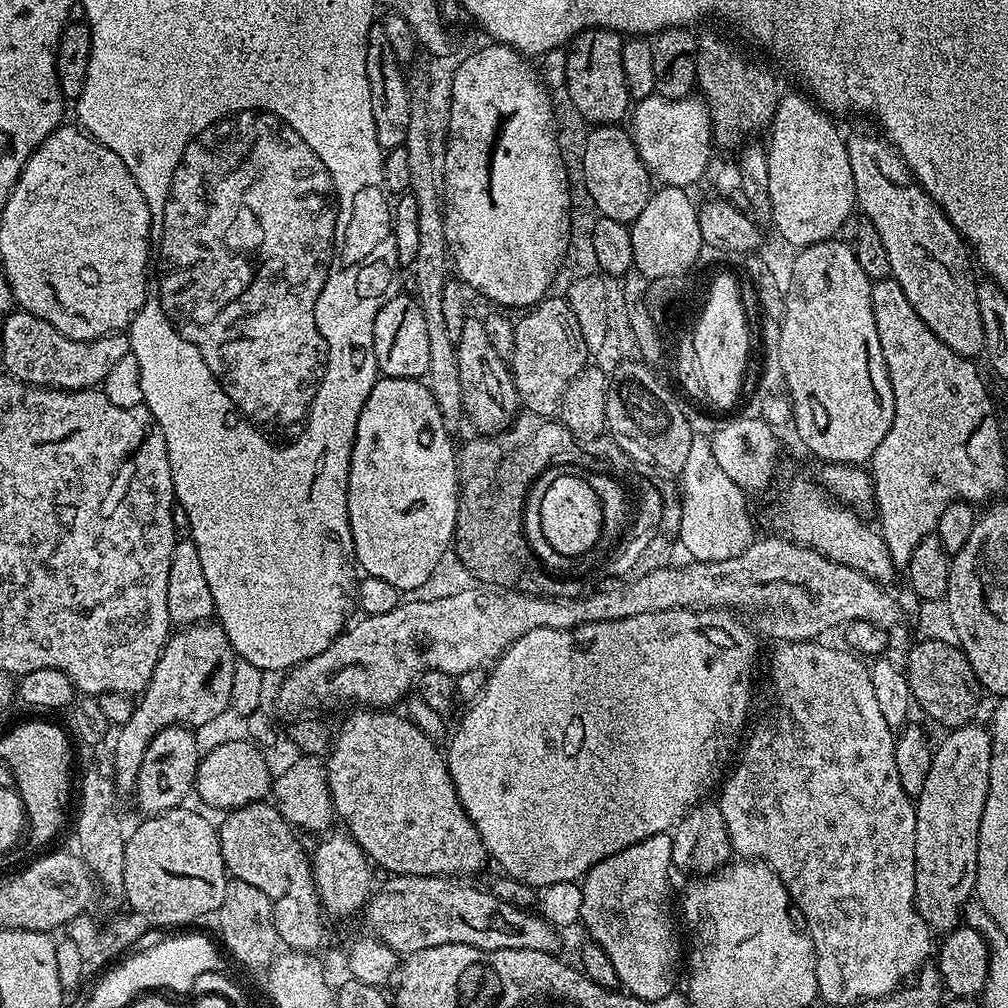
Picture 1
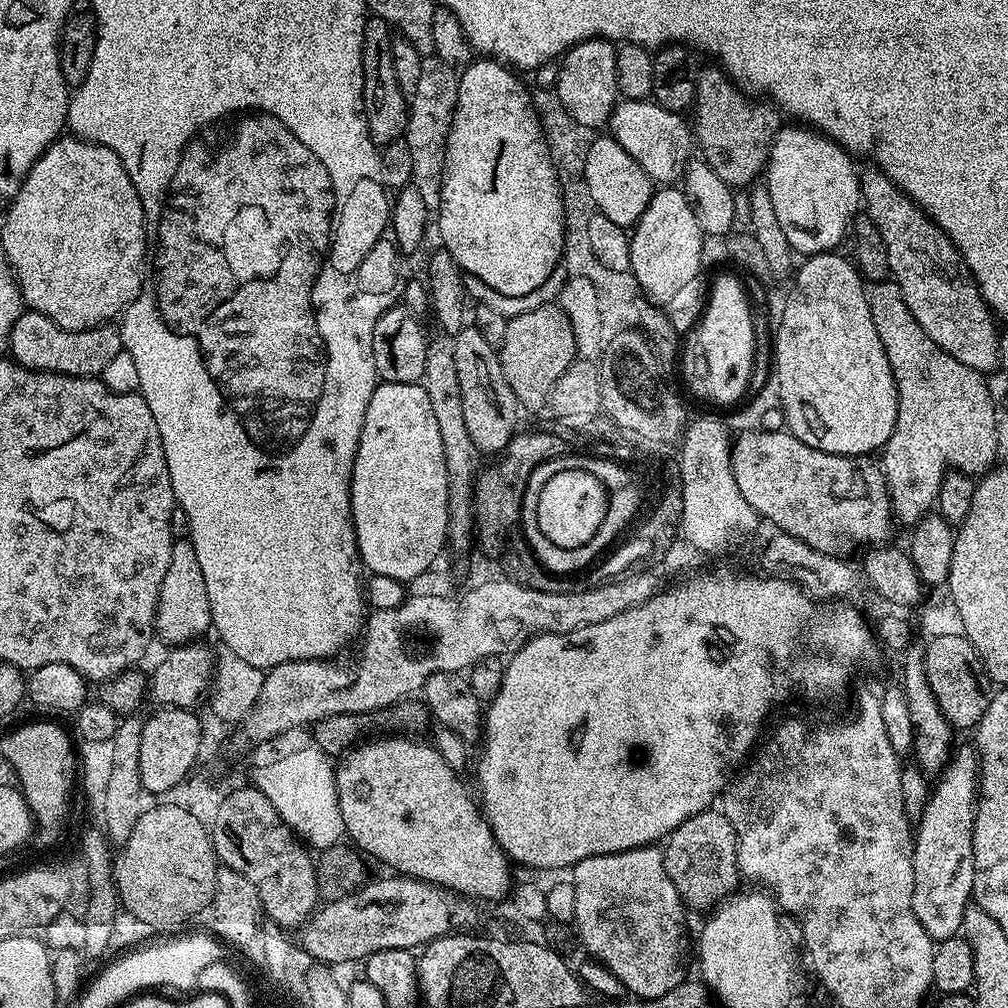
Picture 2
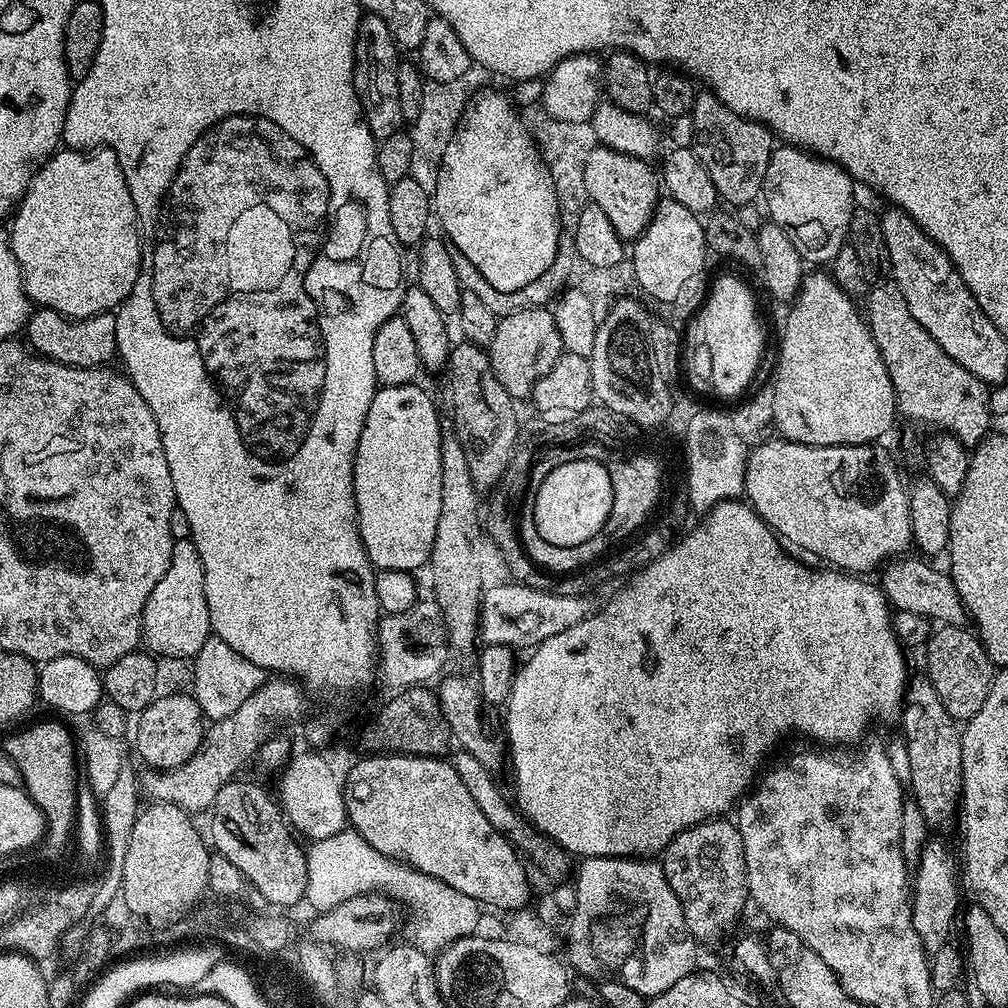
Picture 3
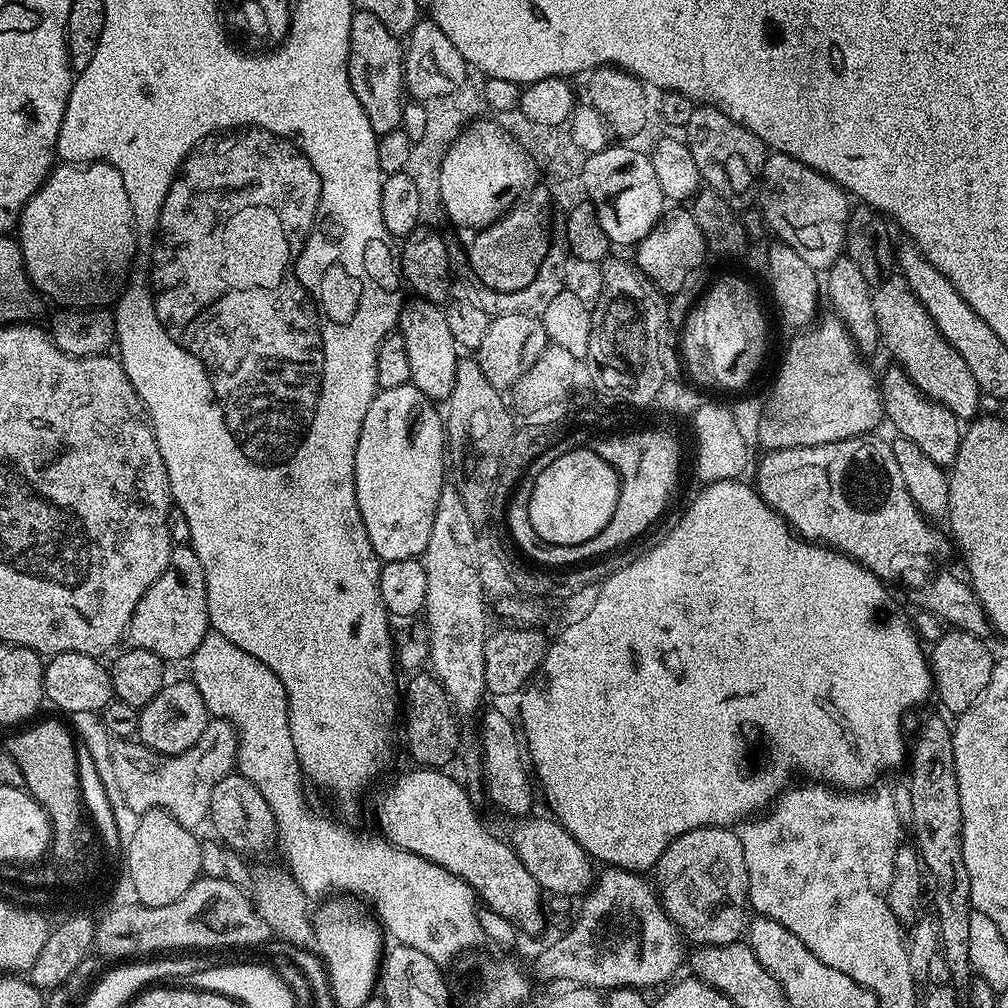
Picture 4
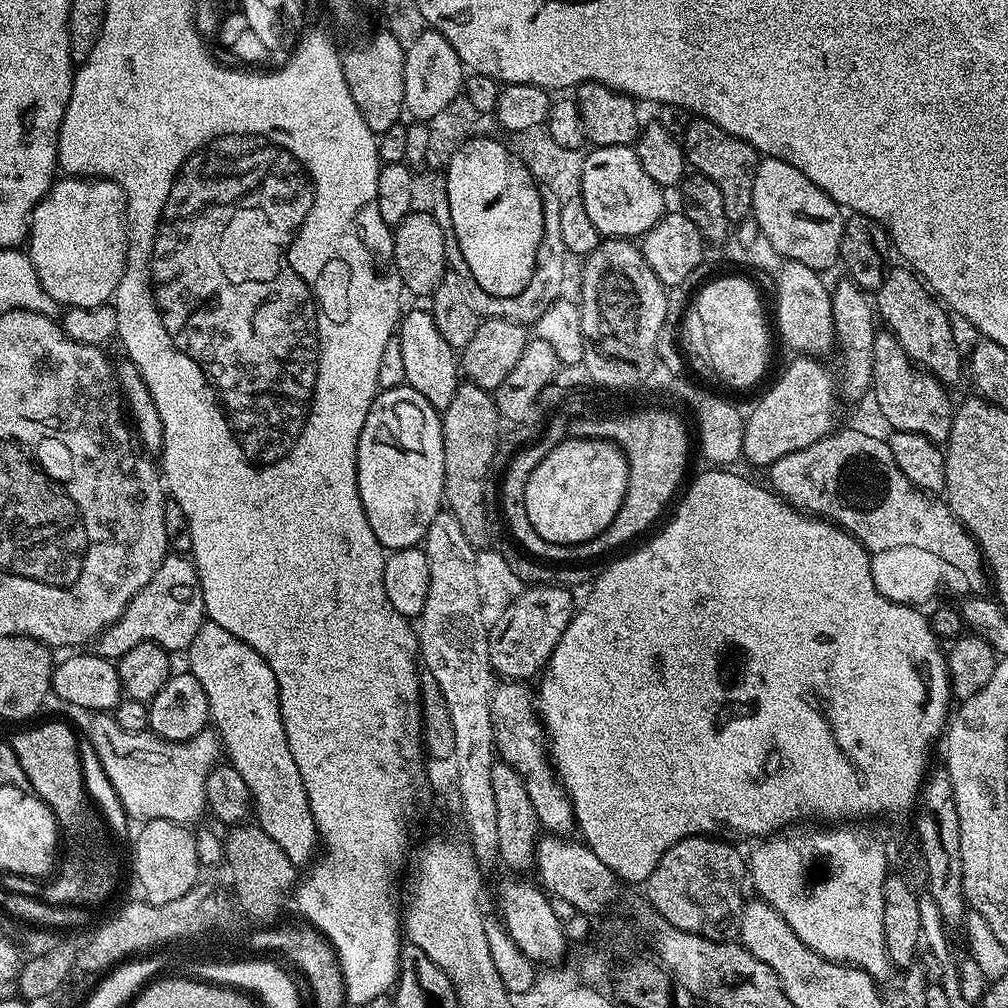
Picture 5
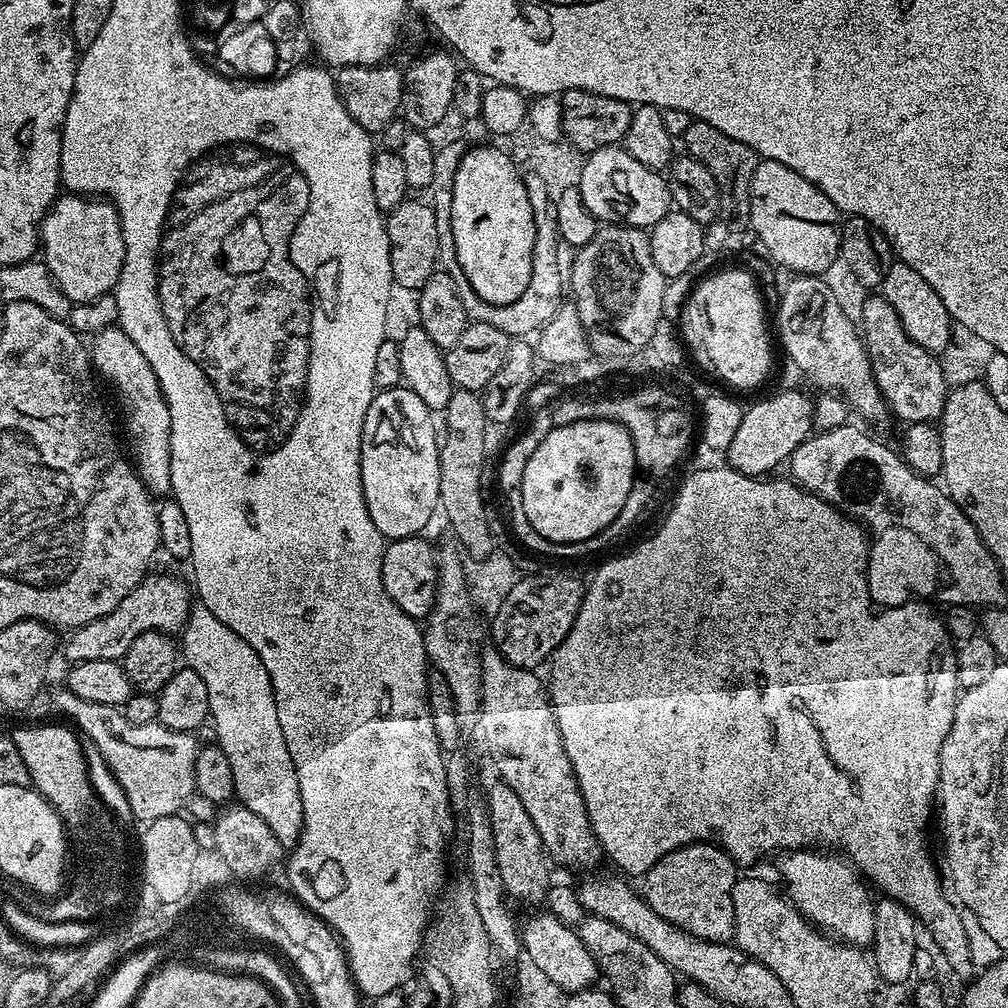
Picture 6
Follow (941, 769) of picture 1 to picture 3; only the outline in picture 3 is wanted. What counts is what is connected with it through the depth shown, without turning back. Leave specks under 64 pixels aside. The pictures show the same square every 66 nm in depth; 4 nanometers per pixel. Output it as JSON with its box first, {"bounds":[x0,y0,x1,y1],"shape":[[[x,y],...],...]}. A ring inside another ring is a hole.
{"bounds":[912,841,958,955],"shape":[[[929,841],[920,856],[920,863],[916,866],[912,880],[912,917],[914,918],[914,930],[918,930],[918,936],[922,939],[923,948],[929,955],[935,955],[938,950],[947,947],[949,936],[954,922],[958,920],[958,864],[956,864],[947,848],[935,842]]]}

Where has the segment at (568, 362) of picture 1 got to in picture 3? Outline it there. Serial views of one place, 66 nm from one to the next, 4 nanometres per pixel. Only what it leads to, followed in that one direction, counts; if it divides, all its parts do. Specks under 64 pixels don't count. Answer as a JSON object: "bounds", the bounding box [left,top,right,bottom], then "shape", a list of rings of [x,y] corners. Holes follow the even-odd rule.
{"bounds":[486,307,566,401],"shape":[[[547,307],[543,308],[521,308],[514,312],[501,315],[496,322],[494,338],[486,346],[490,366],[494,370],[494,378],[502,382],[506,394],[512,396],[513,401],[527,401],[531,397],[534,386],[554,367],[561,356],[565,355],[566,349],[562,338],[559,336],[558,326],[555,322],[555,314]]]}

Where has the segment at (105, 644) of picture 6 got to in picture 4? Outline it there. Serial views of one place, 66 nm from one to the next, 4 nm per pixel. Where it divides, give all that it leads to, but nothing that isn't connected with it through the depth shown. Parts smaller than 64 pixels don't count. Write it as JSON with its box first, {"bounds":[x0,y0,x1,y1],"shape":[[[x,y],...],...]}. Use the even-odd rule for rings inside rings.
{"bounds":[127,543,209,662],"shape":[[[191,543],[175,545],[172,563],[160,575],[158,582],[154,582],[154,586],[142,594],[130,618],[127,643],[133,648],[150,650],[165,662],[187,661],[194,650],[202,646],[202,638],[206,638],[209,631],[206,574],[202,570],[202,562],[198,562],[198,554]]]}

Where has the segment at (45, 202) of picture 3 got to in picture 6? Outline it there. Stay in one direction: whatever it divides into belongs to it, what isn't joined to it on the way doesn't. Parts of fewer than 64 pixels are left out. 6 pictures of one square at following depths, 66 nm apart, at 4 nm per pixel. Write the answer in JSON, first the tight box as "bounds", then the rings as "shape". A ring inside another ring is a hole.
{"bounds":[40,194,124,304],"shape":[[[88,194],[61,195],[48,209],[44,221],[40,223],[40,248],[42,262],[50,270],[62,294],[66,294],[66,298],[70,298],[73,304],[90,302],[99,296],[107,296],[115,289],[124,265],[124,239],[120,215],[107,199],[93,198]]]}

